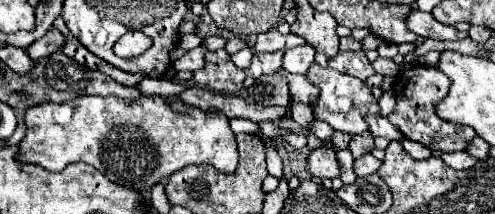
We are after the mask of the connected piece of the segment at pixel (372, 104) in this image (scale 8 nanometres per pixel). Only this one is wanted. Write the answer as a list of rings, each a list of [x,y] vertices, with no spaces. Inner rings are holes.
[[[312,65],[312,69],[308,71],[308,79],[320,87],[320,97],[318,103],[312,105],[316,119],[326,121],[328,125],[332,125],[336,131],[348,133],[348,135],[356,135],[356,133],[364,133],[368,131],[368,123],[364,121],[366,115],[374,115],[380,113],[380,105],[378,99],[374,99],[372,91],[366,87],[364,81],[344,75],[344,73],[336,73],[330,67],[320,67],[320,65]]]

